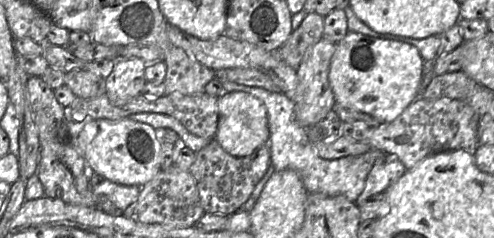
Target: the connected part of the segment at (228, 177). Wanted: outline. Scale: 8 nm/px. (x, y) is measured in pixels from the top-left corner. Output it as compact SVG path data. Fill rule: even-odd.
M213 139L206 147L196 153L195 162L189 171L196 183L205 213L230 216L246 203L270 165L271 149L269 142L249 156L235 157L227 153L217 140Z

